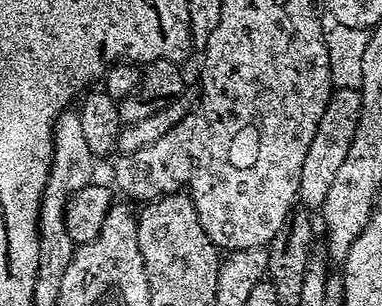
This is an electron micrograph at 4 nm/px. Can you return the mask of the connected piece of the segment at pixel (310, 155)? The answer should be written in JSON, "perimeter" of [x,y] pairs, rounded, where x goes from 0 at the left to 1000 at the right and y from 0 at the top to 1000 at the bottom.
{"perimeter":[[[880,291],[853,337],[853,363],[843,363],[843,389],[832,389],[822,454],[812,454],[801,523],[791,533],[791,585],[780,585],[780,657],[793,680],[809,690],[835,686],[853,637],[864,637],[874,572],[885,572],[895,533],[906,533],[906,503],[916,497],[927,428],[937,428],[948,359],[953,340],[940,291]]]}

